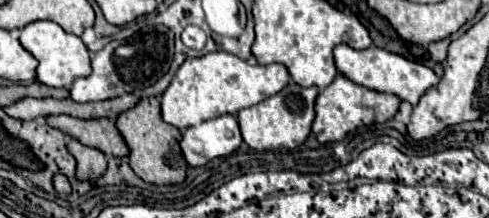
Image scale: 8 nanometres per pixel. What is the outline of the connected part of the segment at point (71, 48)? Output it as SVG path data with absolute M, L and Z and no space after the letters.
M51 20L43 22L31 22L19 32L19 42L21 46L35 56L39 62L37 66L37 80L45 86L53 88L69 88L75 78L79 76L89 76L91 74L91 64L89 64L89 52L83 44L83 40L75 34L65 32L59 24Z

